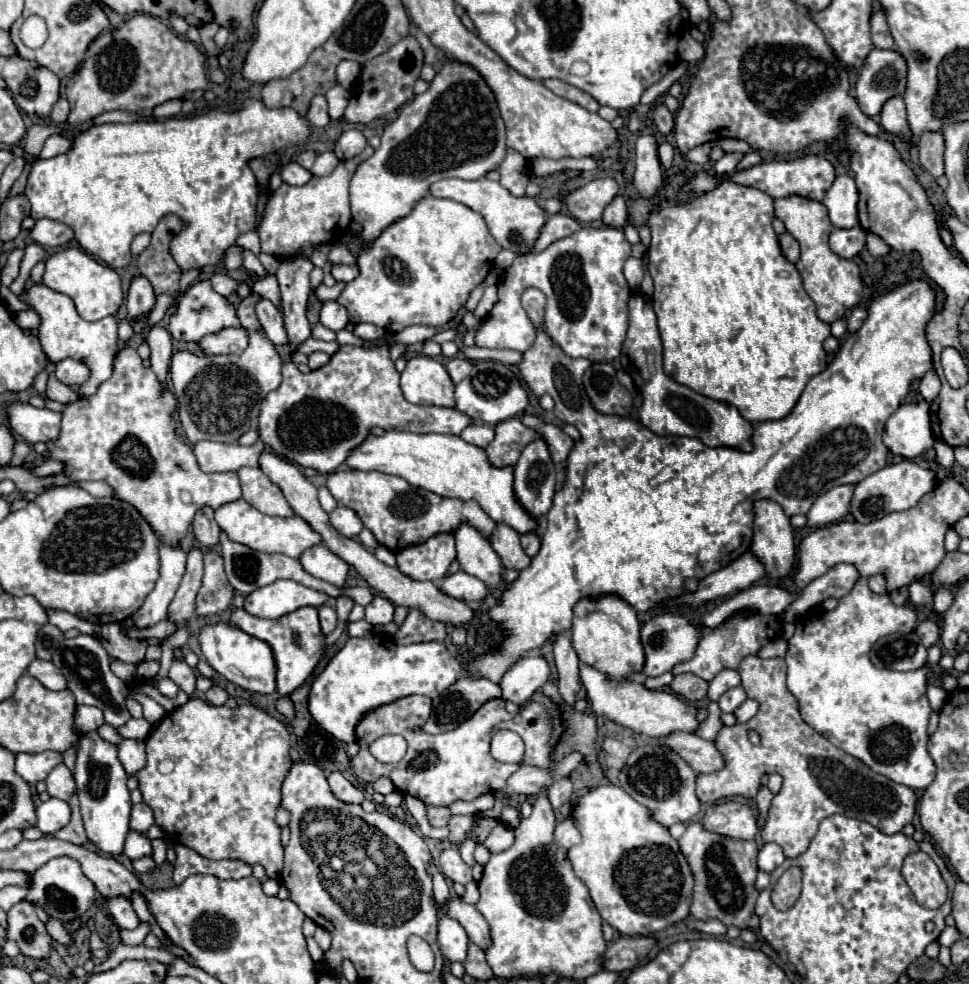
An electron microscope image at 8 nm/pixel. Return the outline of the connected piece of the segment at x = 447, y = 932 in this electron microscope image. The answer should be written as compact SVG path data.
M439 919L439 949L449 961L463 961L467 957L467 933L455 919Z

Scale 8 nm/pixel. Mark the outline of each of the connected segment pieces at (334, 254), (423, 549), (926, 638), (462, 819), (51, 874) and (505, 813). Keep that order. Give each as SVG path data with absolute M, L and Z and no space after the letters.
M335 245L335 247L331 249L331 253L329 253L329 261L331 261L333 265L341 265L341 263L345 263L345 265L355 265L355 257L351 255L351 251L349 251L345 245Z
M439 533L423 545L413 545L399 551L397 569L415 581L439 581L447 575L455 555L453 535Z
M923 621L923 623L919 623L917 625L917 635L921 637L921 641L923 641L923 645L929 649L931 645L935 645L935 643L939 643L939 635L941 635L941 629L939 629L939 625L935 623L935 621Z
M455 815L451 821L449 821L449 841L451 845L459 845L467 839L467 833L471 831L473 827L473 817L471 815Z
M57 857L47 861L43 867L39 867L31 877L31 891L27 895L27 901L39 905L49 917L61 921L63 925L83 919L87 911L95 903L95 885L83 875L79 863L71 857Z
M505 805L503 809L501 809L501 817L499 817L505 825L509 825L511 829L515 829L515 827L519 827L519 823L521 823L521 815L519 815L519 809L517 807L511 807L511 805Z

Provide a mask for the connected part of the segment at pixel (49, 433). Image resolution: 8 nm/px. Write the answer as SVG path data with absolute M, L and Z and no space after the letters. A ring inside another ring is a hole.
M11 401L5 405L11 431L23 437L27 443L55 441L59 435L61 415L49 409L37 409L25 401Z

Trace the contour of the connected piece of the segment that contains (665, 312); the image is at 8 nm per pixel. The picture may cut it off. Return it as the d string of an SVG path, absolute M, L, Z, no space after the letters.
M725 181L721 187L717 187L709 193L703 193L687 203L675 203L675 201L665 199L659 203L657 211L653 211L647 219L647 227L651 229L649 273L651 273L653 283L655 283L653 307L657 313L659 331L661 331L661 339L663 339L663 369L677 383L683 383L683 385L691 387L693 391L699 391L701 395L737 405L741 415L751 423L783 419L795 407L807 381L827 367L827 353L823 349L823 341L831 335L829 325L817 317L815 303L805 293L797 267L793 263L789 263L781 251L779 235L773 231L773 225L771 225L773 217L775 217L773 199L767 193L753 189L753 187L743 187L743 185L735 185L735 183Z

